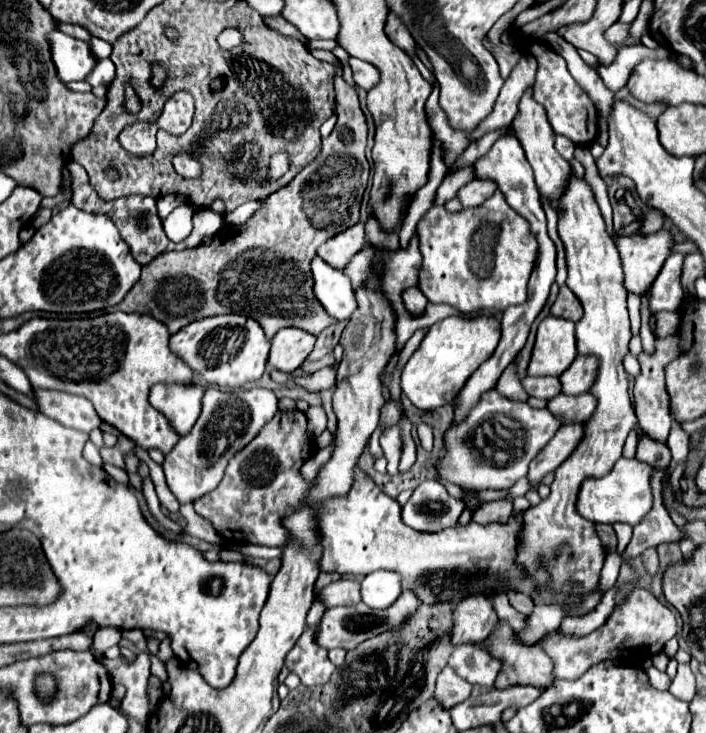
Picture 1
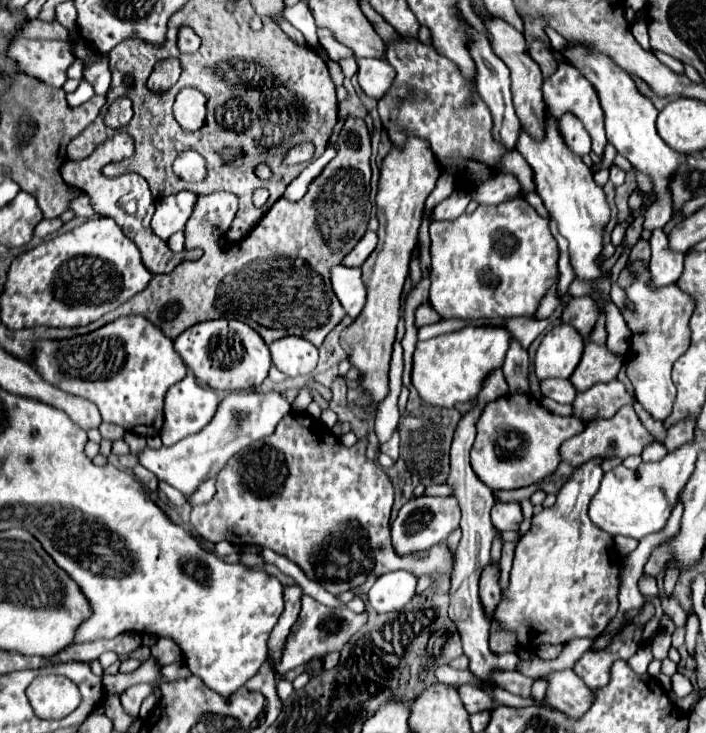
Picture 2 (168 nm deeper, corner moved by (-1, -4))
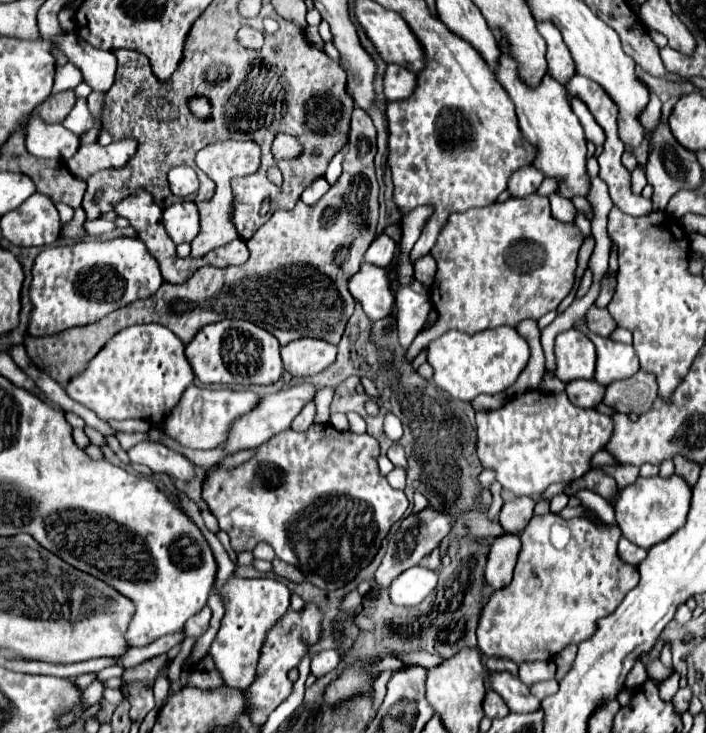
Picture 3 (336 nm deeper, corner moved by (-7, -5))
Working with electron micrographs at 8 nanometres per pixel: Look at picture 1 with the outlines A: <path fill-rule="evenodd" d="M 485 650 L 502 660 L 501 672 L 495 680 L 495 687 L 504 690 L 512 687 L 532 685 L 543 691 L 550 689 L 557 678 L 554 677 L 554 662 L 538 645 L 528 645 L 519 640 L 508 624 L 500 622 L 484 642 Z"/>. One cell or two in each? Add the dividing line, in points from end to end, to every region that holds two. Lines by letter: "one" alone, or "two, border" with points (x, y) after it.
A: one

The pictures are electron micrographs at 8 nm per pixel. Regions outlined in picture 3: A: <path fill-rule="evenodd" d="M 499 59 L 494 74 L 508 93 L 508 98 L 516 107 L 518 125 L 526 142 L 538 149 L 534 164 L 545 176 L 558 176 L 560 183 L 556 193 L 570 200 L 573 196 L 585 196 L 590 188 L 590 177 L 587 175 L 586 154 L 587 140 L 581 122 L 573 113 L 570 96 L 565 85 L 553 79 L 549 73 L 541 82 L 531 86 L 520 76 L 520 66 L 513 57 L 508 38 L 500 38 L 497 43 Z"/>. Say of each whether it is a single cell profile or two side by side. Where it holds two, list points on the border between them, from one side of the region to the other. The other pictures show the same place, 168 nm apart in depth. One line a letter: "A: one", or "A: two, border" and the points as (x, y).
A: one

